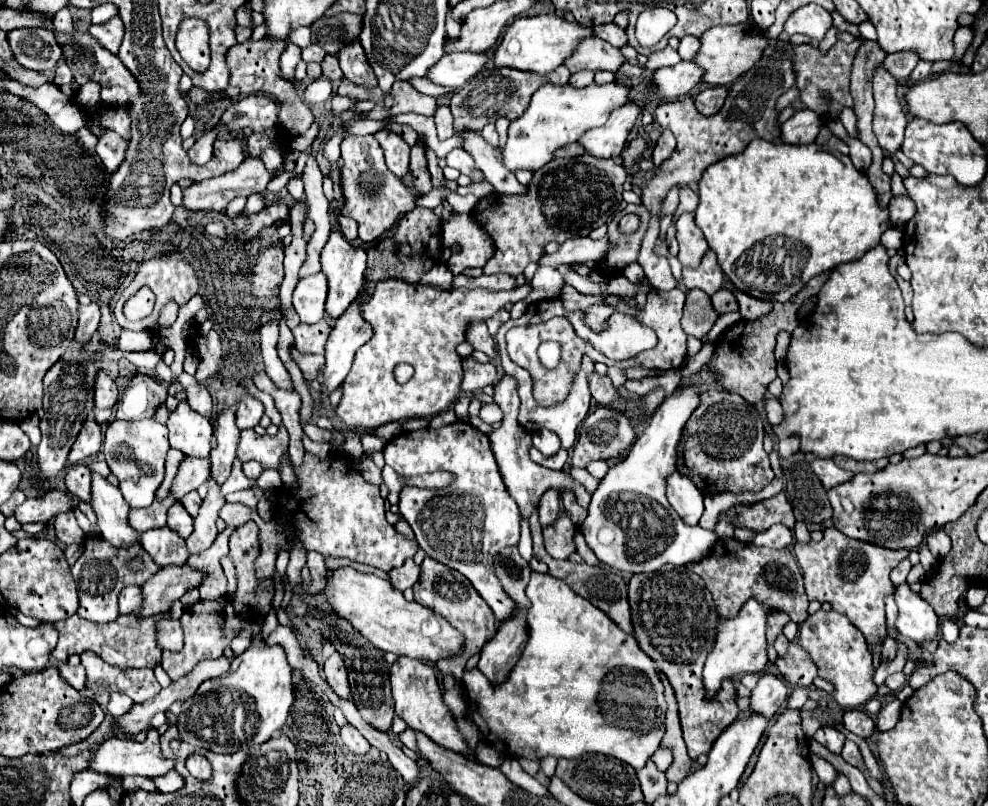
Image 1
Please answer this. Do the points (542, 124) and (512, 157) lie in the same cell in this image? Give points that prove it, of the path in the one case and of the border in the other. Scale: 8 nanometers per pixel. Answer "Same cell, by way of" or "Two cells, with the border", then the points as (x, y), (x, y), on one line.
Same cell, by way of (526, 145)

